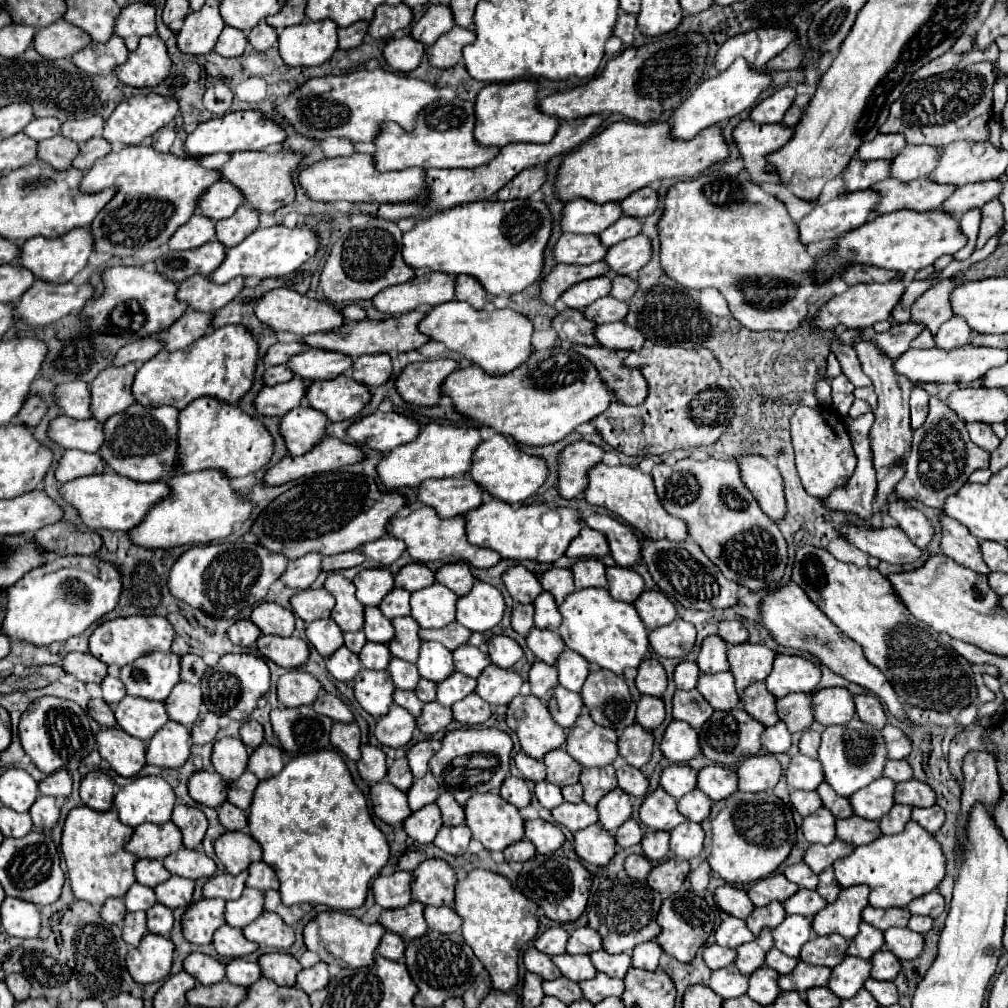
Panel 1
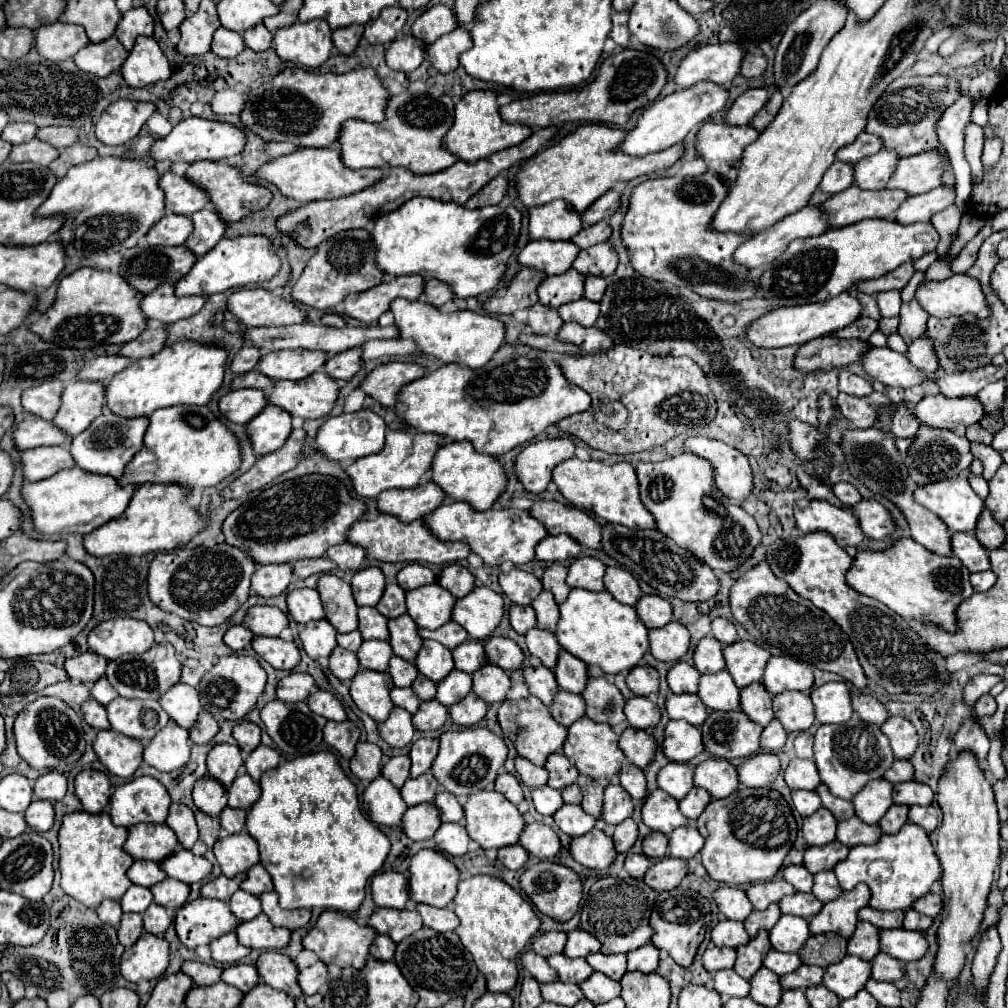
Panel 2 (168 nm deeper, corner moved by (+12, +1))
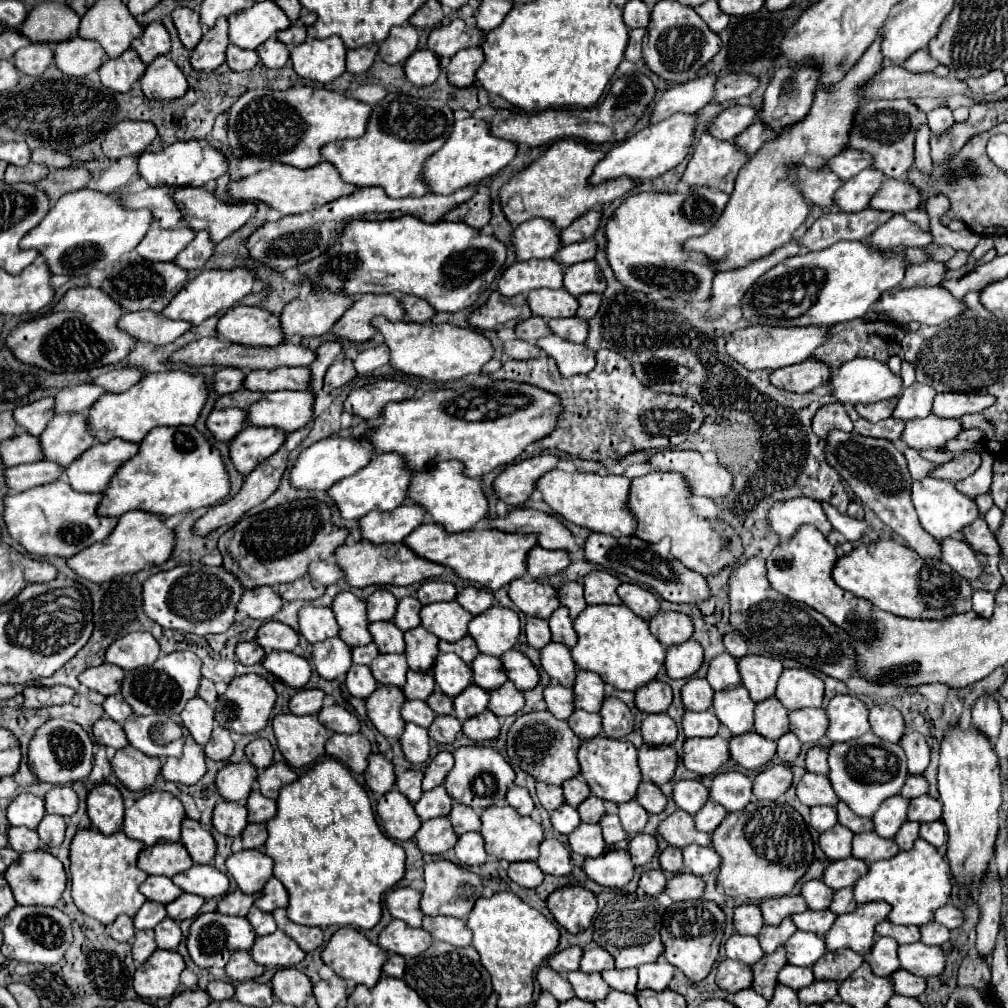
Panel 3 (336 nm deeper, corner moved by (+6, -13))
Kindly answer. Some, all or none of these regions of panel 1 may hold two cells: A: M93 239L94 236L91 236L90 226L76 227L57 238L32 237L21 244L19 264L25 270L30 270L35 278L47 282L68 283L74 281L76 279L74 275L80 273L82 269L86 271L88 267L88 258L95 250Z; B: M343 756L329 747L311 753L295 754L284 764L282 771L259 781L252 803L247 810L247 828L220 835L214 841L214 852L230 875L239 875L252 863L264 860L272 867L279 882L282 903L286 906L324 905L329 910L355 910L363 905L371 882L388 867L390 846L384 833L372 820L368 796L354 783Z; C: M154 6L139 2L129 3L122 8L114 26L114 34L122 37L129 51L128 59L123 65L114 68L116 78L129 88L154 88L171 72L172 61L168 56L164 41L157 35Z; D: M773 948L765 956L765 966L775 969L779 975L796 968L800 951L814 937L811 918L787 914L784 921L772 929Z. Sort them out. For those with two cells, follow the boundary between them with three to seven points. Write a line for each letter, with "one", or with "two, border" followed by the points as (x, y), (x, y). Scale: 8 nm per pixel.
A: one
B: two, border (247, 828), (249, 834), (261, 849), (262, 859)
C: two, border (156, 34), (144, 35), (139, 40), (136, 48), (129, 52)
D: two, border (773, 948), (778, 948), (785, 954), (798, 958)

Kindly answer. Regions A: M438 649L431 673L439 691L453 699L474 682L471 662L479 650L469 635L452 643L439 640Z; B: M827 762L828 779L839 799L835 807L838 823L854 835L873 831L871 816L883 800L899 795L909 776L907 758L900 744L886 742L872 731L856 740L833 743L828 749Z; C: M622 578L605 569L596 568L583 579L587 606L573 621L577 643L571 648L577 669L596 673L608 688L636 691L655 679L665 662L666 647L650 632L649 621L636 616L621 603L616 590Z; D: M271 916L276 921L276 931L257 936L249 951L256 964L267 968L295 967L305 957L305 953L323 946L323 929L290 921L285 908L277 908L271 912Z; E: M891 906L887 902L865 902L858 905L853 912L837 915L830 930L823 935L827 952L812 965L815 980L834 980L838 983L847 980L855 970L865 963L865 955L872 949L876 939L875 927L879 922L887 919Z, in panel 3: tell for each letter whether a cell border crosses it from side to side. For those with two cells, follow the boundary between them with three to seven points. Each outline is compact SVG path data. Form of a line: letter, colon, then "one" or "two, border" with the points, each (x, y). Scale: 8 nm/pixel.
A: two, border (439, 653), (455, 653), (470, 665)
B: two, border (839, 801), (843, 801), (858, 815), (870, 818)
C: two, border (620, 603), (603, 604), (587, 605)
D: two, border (277, 929), (281, 929), (305, 952)
E: two, border (827, 951), (846, 947), (860, 953), (864, 957)

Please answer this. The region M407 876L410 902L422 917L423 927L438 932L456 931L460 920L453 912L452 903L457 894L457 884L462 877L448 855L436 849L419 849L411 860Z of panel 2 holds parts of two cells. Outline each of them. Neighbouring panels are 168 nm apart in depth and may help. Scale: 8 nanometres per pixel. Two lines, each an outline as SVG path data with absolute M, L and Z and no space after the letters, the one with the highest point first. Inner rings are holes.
M419 849L413 856L408 876L408 887L410 902L412 904L421 903L436 908L446 908L452 906L457 894L457 884L461 880L461 873L448 855L439 850Z
M415 903L414 909L422 917L423 927L436 930L438 932L456 931L460 920L453 912L452 906L446 908L436 908L428 904Z

